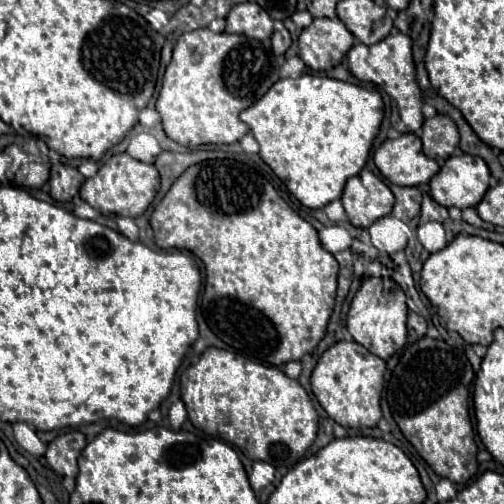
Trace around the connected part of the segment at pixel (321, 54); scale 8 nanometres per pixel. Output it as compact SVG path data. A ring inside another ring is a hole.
M313 19L299 35L299 57L313 71L329 71L353 47L353 33L339 19Z

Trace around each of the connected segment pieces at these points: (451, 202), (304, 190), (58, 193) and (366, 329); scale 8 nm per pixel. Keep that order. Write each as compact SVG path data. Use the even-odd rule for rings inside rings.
M453 155L431 179L431 197L443 207L475 207L489 189L491 171L481 157Z
M303 73L297 79L279 79L255 105L241 113L241 121L251 127L261 145L259 155L287 185L287 189L305 207L321 209L327 203L341 199L347 179L359 175L365 167L373 139L377 137L383 121L383 99L377 89L365 89L347 81Z
M63 163L53 165L51 179L49 179L51 197L55 201L71 201L79 193L79 187L83 181L85 181L85 177L75 167L69 167Z
M365 279L361 289L355 293L351 301L351 309L347 313L347 329L351 337L367 347L373 355L379 355L381 359L389 359L395 351L403 349L407 343L407 297L403 289L395 283L385 285L383 279Z

